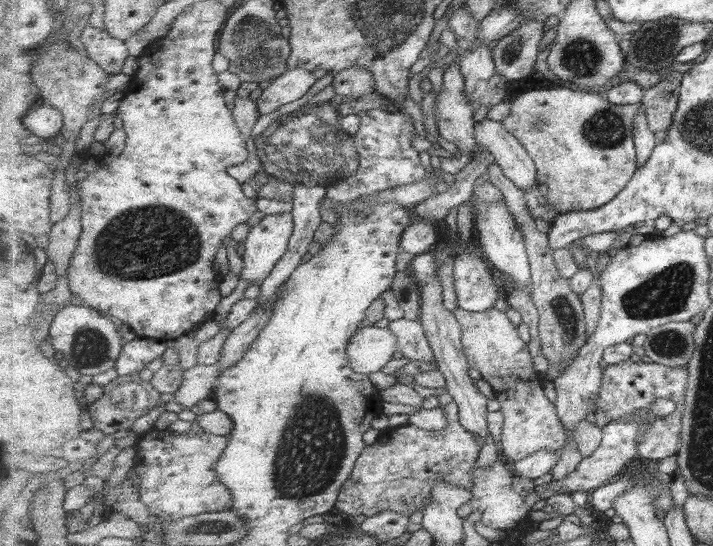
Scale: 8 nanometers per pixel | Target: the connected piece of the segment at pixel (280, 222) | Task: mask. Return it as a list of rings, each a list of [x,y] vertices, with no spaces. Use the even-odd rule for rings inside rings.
[[[282,212],[274,215],[265,215],[258,225],[251,228],[249,236],[242,245],[243,272],[239,277],[251,281],[251,285],[261,286],[263,281],[277,266],[279,259],[287,252],[289,241],[294,233],[294,216],[292,212]]]

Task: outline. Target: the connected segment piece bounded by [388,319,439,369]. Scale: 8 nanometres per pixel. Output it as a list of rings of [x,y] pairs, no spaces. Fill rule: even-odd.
[[[399,319],[391,321],[389,330],[397,336],[398,355],[410,360],[424,360],[439,369],[434,350],[425,334],[424,326],[419,320]]]

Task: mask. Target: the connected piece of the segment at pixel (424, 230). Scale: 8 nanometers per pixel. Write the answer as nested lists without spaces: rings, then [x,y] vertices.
[[[415,220],[401,236],[401,250],[420,255],[433,250],[439,232],[431,221]]]

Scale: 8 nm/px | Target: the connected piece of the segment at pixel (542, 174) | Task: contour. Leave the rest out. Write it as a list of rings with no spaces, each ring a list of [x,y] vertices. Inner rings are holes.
[[[553,87],[523,92],[508,106],[511,114],[502,120],[502,124],[515,138],[519,138],[536,162],[537,181],[547,186],[546,198],[556,212],[598,210],[612,202],[634,177],[639,158],[633,126],[642,103],[613,104],[606,98],[605,89],[577,91]]]

